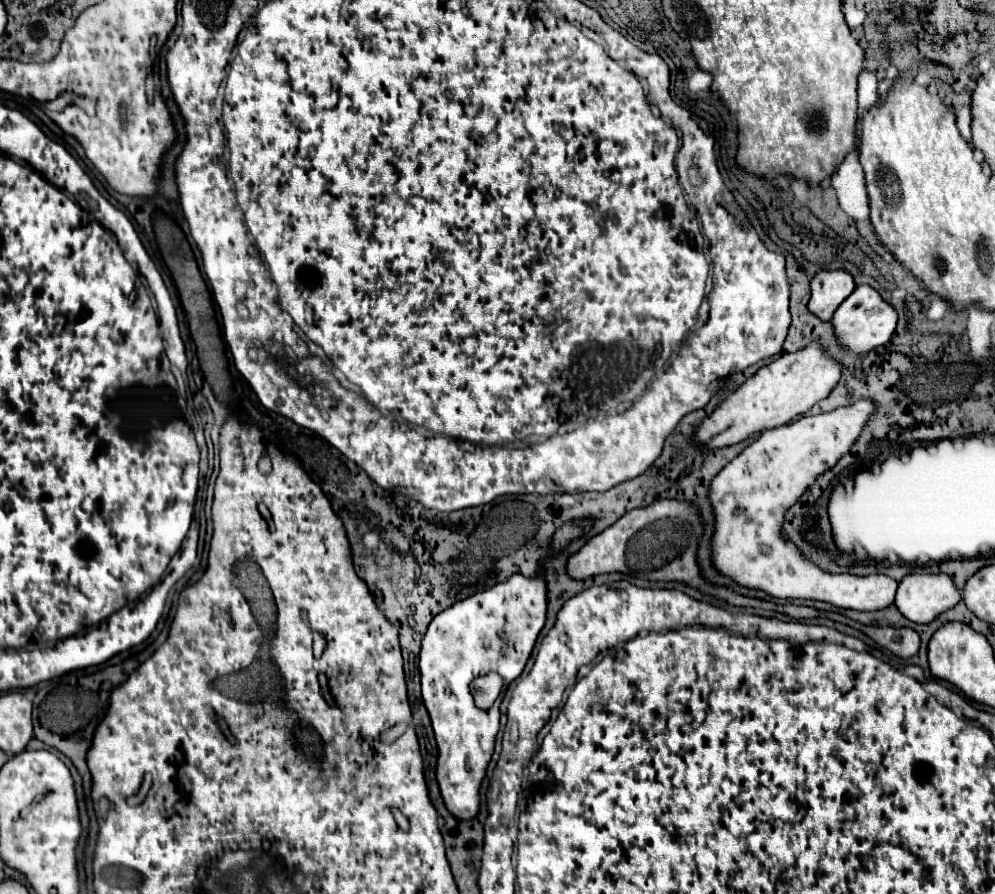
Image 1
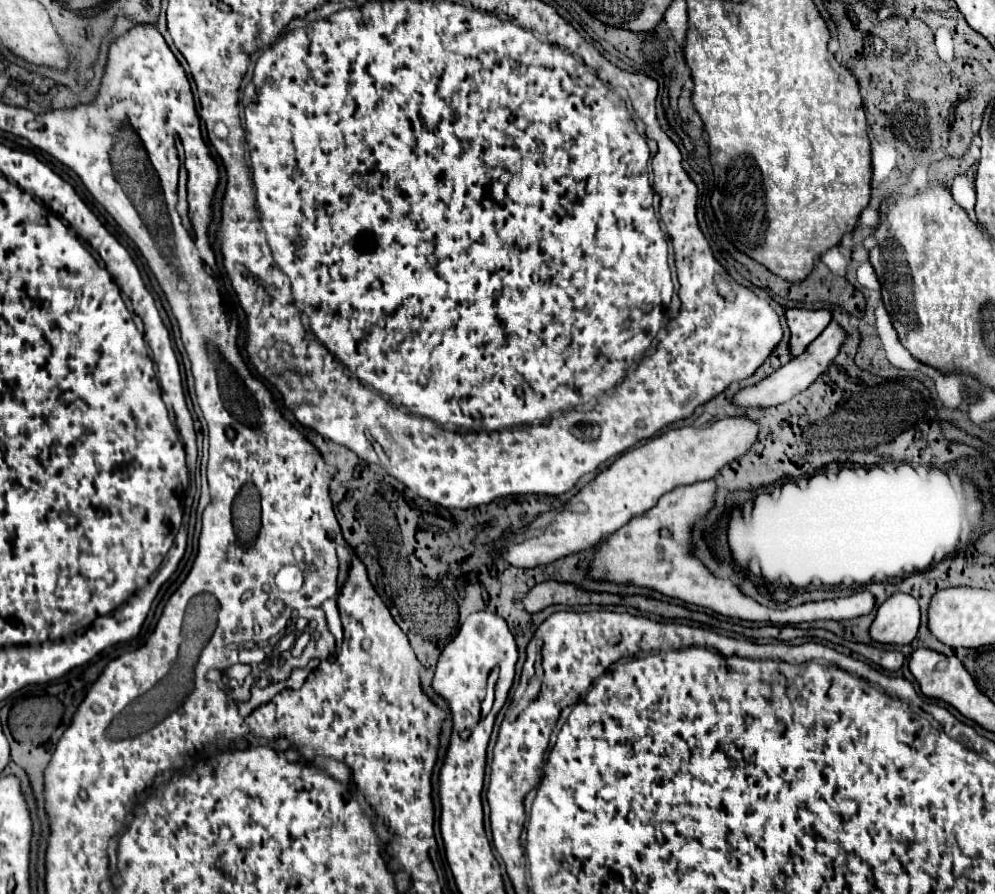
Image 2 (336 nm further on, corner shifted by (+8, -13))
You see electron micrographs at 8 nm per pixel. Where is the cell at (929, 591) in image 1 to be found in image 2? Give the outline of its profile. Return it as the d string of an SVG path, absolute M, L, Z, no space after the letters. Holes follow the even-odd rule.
M893 593L879 609L871 625L871 637L879 643L907 645L915 639L921 623L921 611L915 597Z

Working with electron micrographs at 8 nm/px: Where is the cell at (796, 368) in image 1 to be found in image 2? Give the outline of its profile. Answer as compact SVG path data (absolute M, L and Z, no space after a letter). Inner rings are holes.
M721 417L703 429L669 429L641 447L625 451L609 469L601 471L585 489L571 497L563 513L559 509L543 513L531 527L525 527L519 535L511 535L503 555L515 567L535 567L593 547L603 537L627 525L635 515L643 515L655 507L667 491L713 479L721 467L733 459L741 459L751 449L751 443L757 441L757 435L759 425L749 417Z

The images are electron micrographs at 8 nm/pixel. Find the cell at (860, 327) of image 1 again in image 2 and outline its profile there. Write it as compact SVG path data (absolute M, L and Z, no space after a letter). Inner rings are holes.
M831 321L825 327L825 331L805 349L803 355L793 357L787 365L783 365L781 369L777 369L775 373L765 377L761 383L741 389L733 401L737 405L747 405L747 407L771 407L771 405L779 405L783 401L789 401L791 395L805 391L819 375L823 375L827 371L827 367L833 363L833 359L841 353L841 347L845 345L845 341L847 341L847 331L837 321Z

